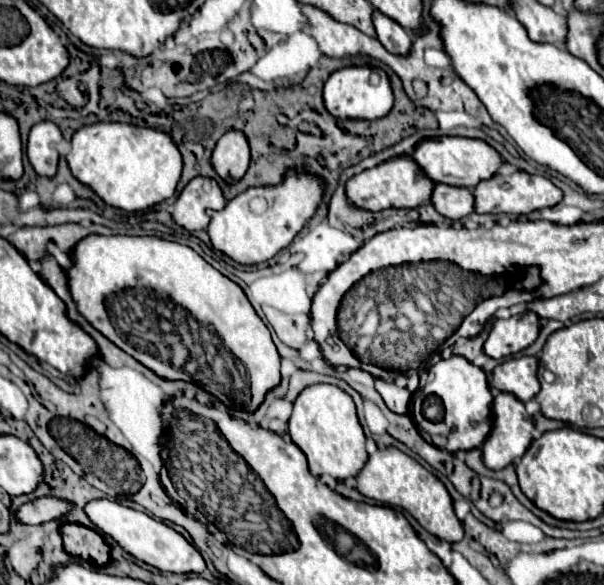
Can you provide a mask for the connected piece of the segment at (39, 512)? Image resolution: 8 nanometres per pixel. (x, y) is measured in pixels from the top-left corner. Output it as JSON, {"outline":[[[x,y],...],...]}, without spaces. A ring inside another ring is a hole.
{"outline":[[[41,497],[41,499],[35,499],[35,501],[25,503],[17,511],[17,517],[23,523],[37,525],[37,523],[45,523],[45,521],[55,521],[55,519],[67,517],[71,511],[73,511],[73,503],[69,503],[65,499]]]}

